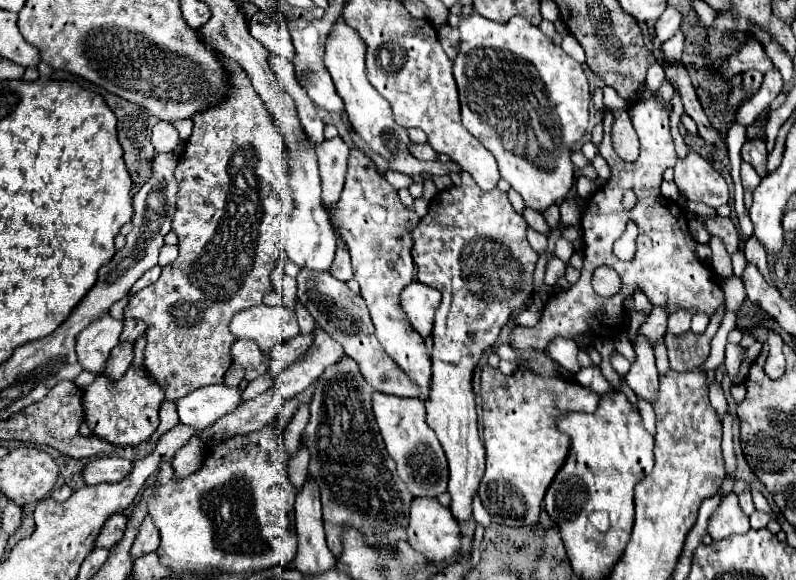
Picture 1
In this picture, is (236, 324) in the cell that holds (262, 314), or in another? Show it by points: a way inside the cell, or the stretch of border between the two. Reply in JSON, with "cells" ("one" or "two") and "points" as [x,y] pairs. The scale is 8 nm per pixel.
{"cells":"one","points":[[255,328]]}

